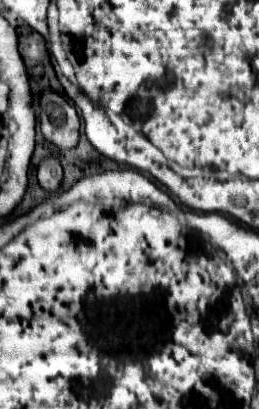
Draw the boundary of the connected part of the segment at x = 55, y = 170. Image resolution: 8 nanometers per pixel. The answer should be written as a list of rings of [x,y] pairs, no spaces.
[[[43,158],[39,162],[39,168],[37,168],[37,178],[39,178],[39,184],[41,188],[45,188],[47,192],[55,192],[61,184],[61,178],[63,178],[63,168],[61,168],[61,162],[57,158]]]

